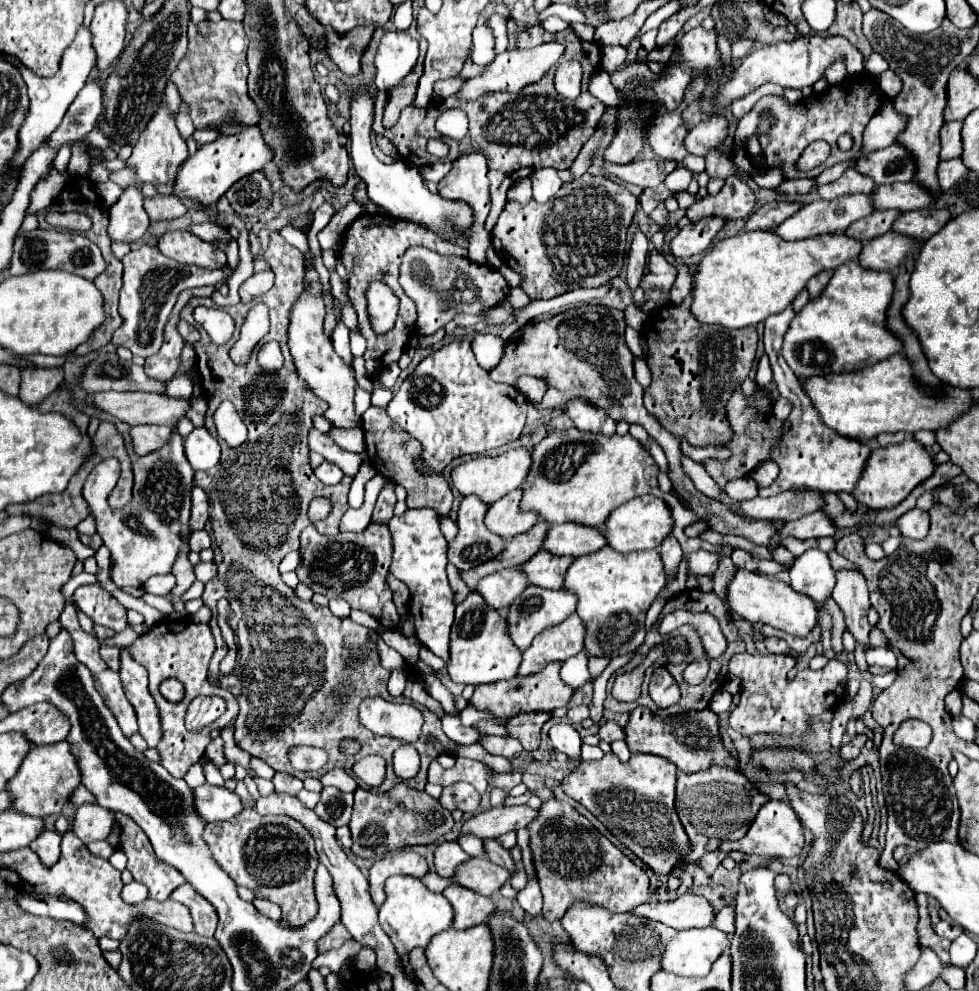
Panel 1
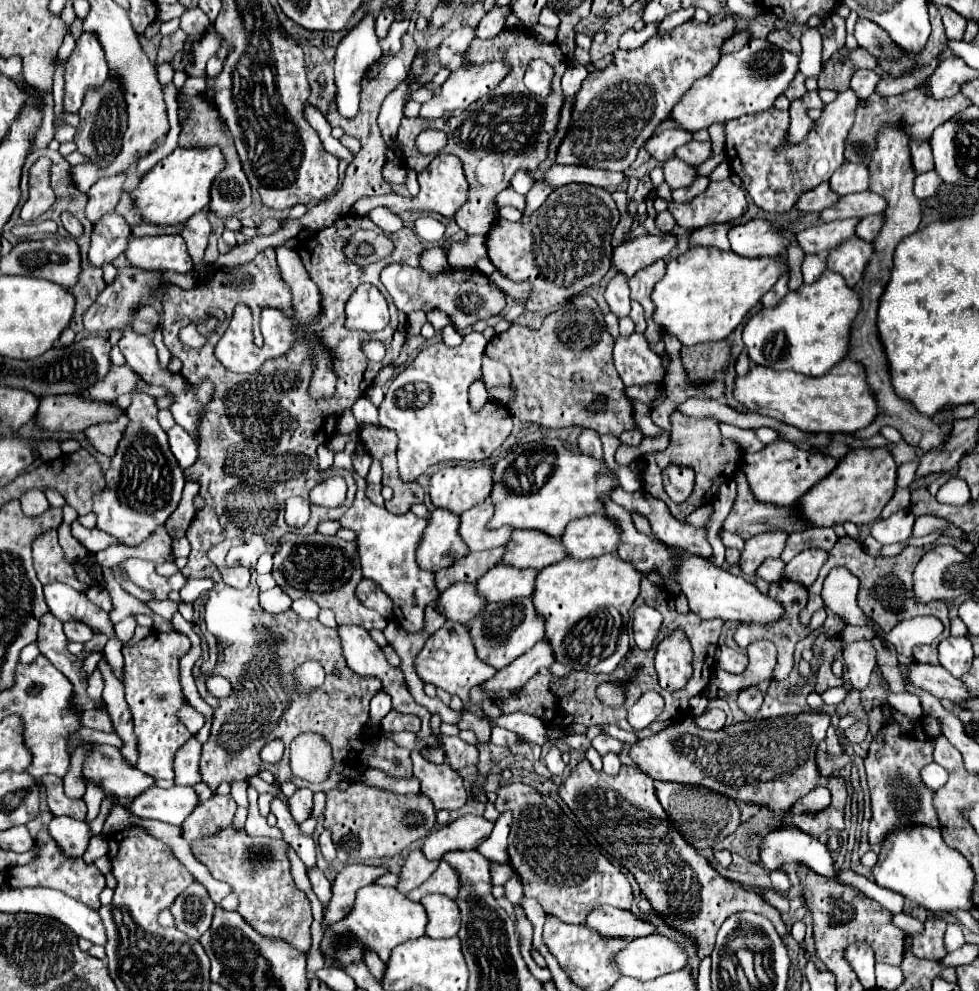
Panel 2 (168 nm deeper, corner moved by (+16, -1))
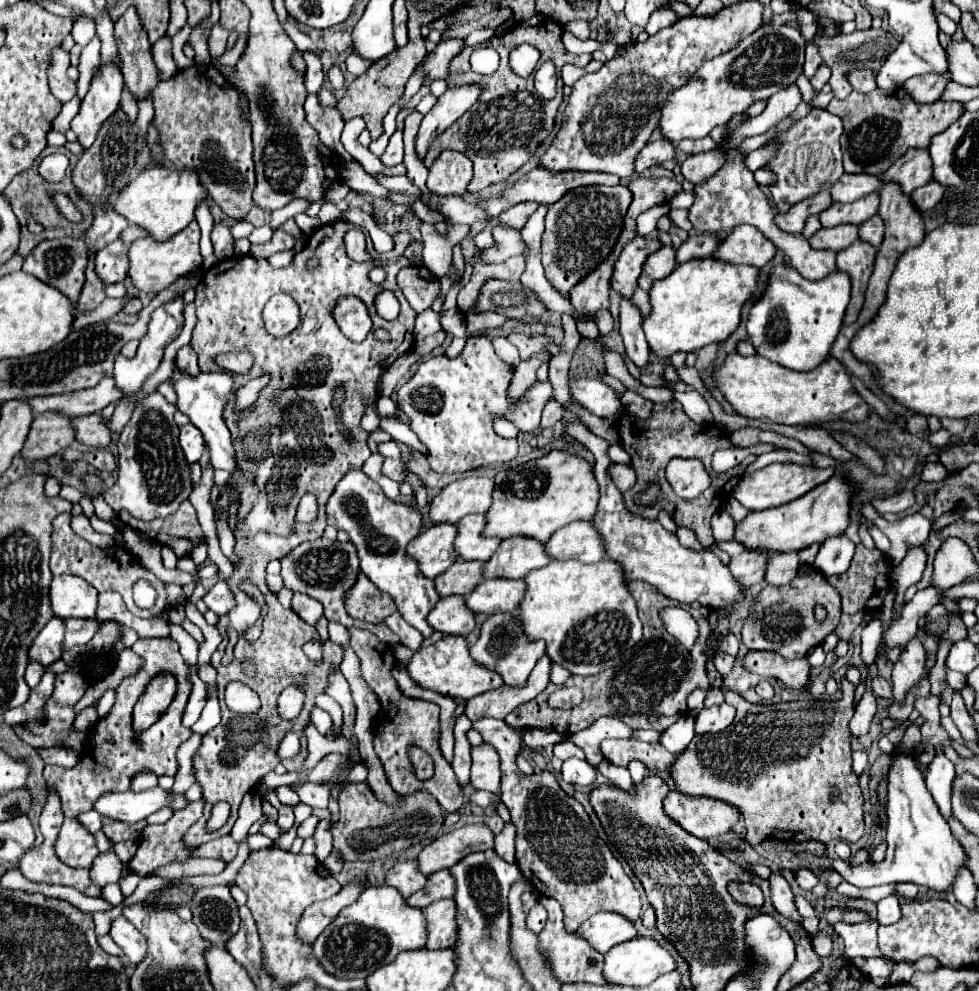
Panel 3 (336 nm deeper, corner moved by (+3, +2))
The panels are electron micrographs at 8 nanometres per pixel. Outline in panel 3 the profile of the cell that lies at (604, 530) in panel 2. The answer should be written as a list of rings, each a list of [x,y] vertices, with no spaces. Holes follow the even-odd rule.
[[[573,522],[553,534],[545,544],[545,552],[553,560],[577,560],[591,564],[601,560],[601,536],[593,534],[589,522]]]

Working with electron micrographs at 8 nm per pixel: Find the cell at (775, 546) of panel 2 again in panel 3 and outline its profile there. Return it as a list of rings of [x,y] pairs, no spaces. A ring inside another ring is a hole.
[[[741,552],[737,556],[731,556],[731,562],[727,564],[727,568],[731,570],[733,578],[743,586],[743,588],[751,588],[753,584],[763,582],[763,572],[765,572],[765,558],[757,558],[757,554],[749,554],[749,552]]]

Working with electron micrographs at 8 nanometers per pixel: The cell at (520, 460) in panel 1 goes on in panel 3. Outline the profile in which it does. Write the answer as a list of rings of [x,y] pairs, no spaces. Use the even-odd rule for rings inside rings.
[[[469,476],[451,482],[429,504],[431,524],[457,524],[467,514],[485,514],[491,506],[493,482],[489,478]]]

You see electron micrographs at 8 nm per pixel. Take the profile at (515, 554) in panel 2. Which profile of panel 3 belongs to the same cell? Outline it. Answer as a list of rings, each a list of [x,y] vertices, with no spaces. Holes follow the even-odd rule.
[[[507,538],[499,544],[495,554],[485,562],[483,576],[485,578],[509,578],[519,580],[529,574],[529,570],[537,570],[545,566],[551,558],[545,558],[545,550],[541,542],[533,542],[531,538]]]

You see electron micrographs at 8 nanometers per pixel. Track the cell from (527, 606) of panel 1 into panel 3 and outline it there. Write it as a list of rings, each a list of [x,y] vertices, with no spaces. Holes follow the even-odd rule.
[[[495,614],[485,620],[481,628],[481,636],[469,648],[469,654],[475,664],[497,672],[507,686],[525,686],[533,666],[545,654],[545,646],[541,646],[541,642],[531,642],[529,646],[525,646],[525,642],[521,642],[521,634],[513,630],[513,622],[509,622],[509,614]]]

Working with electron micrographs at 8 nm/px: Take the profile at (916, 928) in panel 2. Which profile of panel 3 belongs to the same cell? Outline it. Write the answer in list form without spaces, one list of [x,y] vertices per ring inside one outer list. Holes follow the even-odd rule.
[[[887,896],[877,902],[877,922],[879,924],[893,924],[899,918],[901,918],[899,896]]]

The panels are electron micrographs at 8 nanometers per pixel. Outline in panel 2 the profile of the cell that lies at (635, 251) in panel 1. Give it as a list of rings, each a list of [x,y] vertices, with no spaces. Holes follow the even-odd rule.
[[[618,273],[610,279],[606,293],[604,293],[610,311],[618,317],[626,317],[630,313],[630,289],[628,289],[628,277],[624,273]]]

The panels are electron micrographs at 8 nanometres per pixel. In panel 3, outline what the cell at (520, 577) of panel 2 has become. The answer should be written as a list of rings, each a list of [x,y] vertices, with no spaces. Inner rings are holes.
[[[493,578],[493,582],[483,580],[467,598],[465,606],[475,614],[497,614],[497,612],[513,612],[517,602],[521,602],[521,590],[525,590],[523,580],[505,582]]]

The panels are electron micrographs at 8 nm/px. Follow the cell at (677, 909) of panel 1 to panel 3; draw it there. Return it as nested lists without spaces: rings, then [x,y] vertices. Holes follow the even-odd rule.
[[[599,912],[593,918],[589,918],[583,926],[579,926],[575,934],[587,940],[593,950],[605,954],[609,948],[635,938],[637,930],[635,924],[627,918],[609,912]]]

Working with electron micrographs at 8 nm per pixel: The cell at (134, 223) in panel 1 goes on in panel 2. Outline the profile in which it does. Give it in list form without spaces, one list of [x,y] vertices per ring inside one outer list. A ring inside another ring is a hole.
[[[118,213],[104,215],[98,223],[94,223],[92,243],[88,251],[88,259],[92,265],[102,267],[102,263],[112,263],[120,253],[124,253],[130,237],[130,225]]]

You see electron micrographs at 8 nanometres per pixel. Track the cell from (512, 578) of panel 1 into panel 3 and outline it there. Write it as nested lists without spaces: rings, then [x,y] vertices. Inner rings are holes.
[[[441,598],[429,612],[427,624],[445,636],[467,636],[475,628],[475,614],[465,612],[465,598]]]

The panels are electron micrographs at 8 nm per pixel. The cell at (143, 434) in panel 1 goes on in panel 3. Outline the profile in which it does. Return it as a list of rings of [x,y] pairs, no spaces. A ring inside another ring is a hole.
[[[91,414],[85,418],[73,418],[71,426],[75,428],[75,440],[89,448],[101,448],[107,446],[113,438],[107,428],[107,422],[101,418],[101,414]]]

